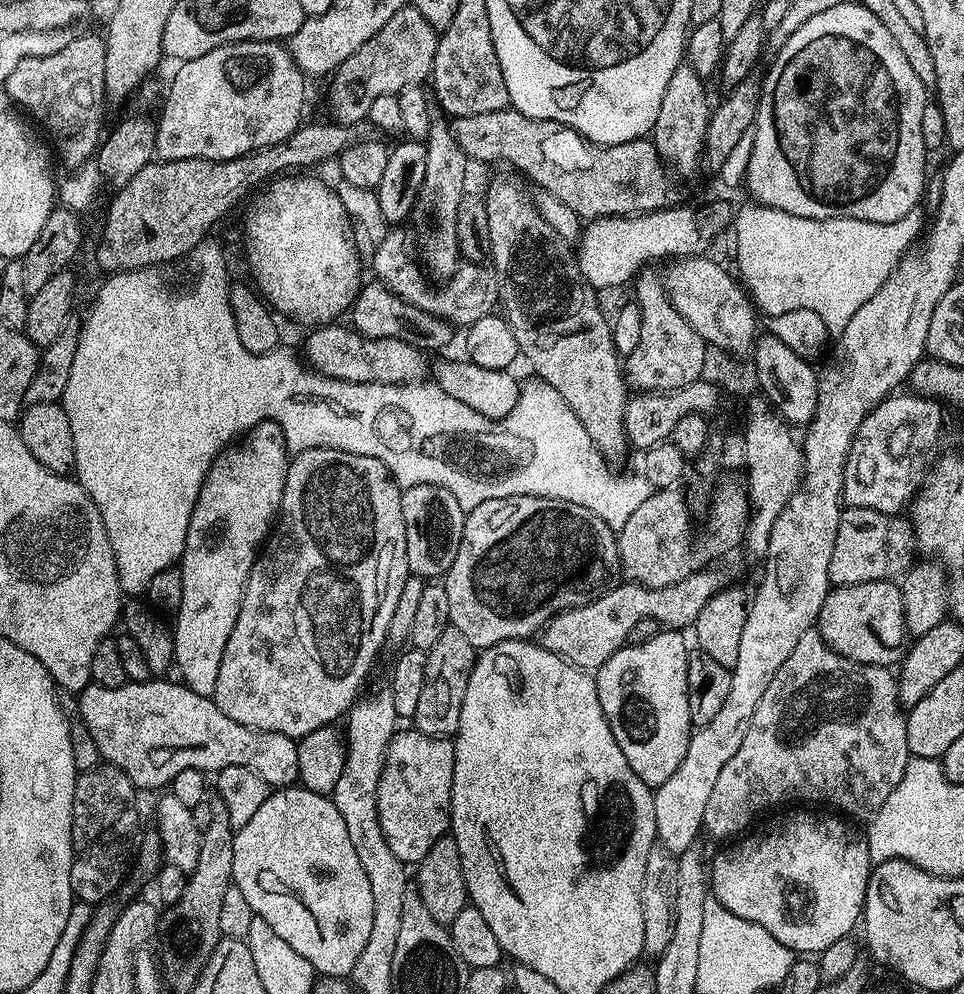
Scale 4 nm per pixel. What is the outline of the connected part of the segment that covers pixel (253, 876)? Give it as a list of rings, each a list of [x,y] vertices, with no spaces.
[[[303,786],[269,791],[254,818],[246,826],[235,829],[235,834],[232,882],[242,890],[253,913],[263,918],[278,938],[298,950],[321,977],[351,977],[354,962],[358,962],[358,954],[365,949],[374,927],[374,893],[350,842],[346,822],[342,822],[342,814],[338,814],[338,806],[334,806],[331,796],[311,792]]]

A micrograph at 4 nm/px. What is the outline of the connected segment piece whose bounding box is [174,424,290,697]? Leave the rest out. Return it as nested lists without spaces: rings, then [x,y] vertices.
[[[260,424],[244,433],[238,442],[229,444],[217,460],[212,461],[198,494],[198,502],[190,514],[190,526],[186,530],[184,553],[178,561],[182,574],[182,602],[174,613],[174,662],[182,669],[183,684],[194,690],[194,694],[215,697],[218,669],[222,666],[222,650],[226,650],[226,642],[230,642],[230,630],[234,630],[234,622],[238,622],[250,570],[255,566],[256,558],[274,527],[282,502],[282,490],[286,486],[289,463],[290,453],[280,427]]]

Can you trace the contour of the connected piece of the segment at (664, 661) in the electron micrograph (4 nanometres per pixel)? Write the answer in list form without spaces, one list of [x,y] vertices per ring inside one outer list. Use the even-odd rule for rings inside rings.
[[[661,630],[648,642],[619,648],[594,672],[598,702],[602,702],[602,710],[610,722],[610,730],[614,730],[618,746],[622,746],[622,754],[626,754],[630,770],[634,770],[634,774],[638,774],[638,778],[642,778],[642,782],[653,790],[666,782],[666,778],[670,778],[670,774],[674,774],[678,766],[682,766],[682,758],[686,758],[686,746],[694,731],[686,682],[690,645],[680,636],[683,635],[676,630]]]

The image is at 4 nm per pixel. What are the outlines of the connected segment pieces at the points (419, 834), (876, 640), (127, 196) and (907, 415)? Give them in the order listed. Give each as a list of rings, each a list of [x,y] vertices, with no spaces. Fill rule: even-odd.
[[[415,730],[397,731],[392,737],[388,753],[384,759],[382,778],[378,784],[378,822],[382,826],[382,834],[386,834],[386,842],[394,858],[398,858],[406,866],[415,866],[430,854],[438,838],[449,835],[452,822],[452,779],[454,778],[455,743],[442,736],[427,736]]]
[[[875,580],[874,582],[841,584],[833,587],[828,593],[826,602],[822,602],[818,631],[820,637],[828,643],[828,647],[833,648],[838,654],[842,654],[842,658],[850,658],[859,664],[899,665],[906,651],[901,585],[891,580]]]
[[[364,122],[308,123],[301,123],[296,132],[282,142],[262,146],[233,160],[186,158],[160,160],[142,166],[142,170],[115,193],[108,208],[100,241],[96,244],[97,266],[104,274],[139,272],[160,266],[156,264],[168,264],[179,256],[187,257],[251,188],[259,189],[265,182],[279,178],[289,170],[315,169],[312,167],[319,160],[339,157],[350,145],[369,135],[369,125]]]
[[[907,394],[887,396],[876,409],[858,426],[858,434],[852,443],[852,449],[844,471],[843,503],[849,508],[878,510],[887,516],[903,513],[912,503],[913,496],[920,491],[926,473],[933,463],[932,451],[940,440],[940,427],[944,424],[944,412],[941,401],[931,396]]]

